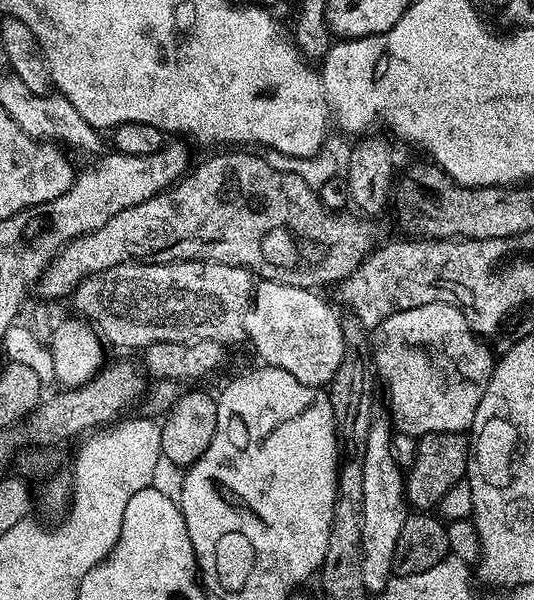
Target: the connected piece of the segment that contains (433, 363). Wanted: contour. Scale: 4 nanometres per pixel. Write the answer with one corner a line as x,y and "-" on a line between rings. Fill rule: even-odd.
444,300
442,302
418,306
417,308
402,310
396,314
390,314
384,322
379,323
377,333
379,333
379,343
377,343
376,346
374,343
373,346
373,370
377,378
377,373
379,373
380,380
387,385
387,394
391,397
391,412
389,412
389,418
393,423
394,429
398,431
400,435
411,436
411,434
415,434
414,436
422,436
429,433
457,433
474,427
477,408
481,404
483,387
486,386
489,379
491,379
491,372
495,368
496,359
494,357
491,358
490,348
483,343
486,341
475,333
467,314
464,313
458,305

